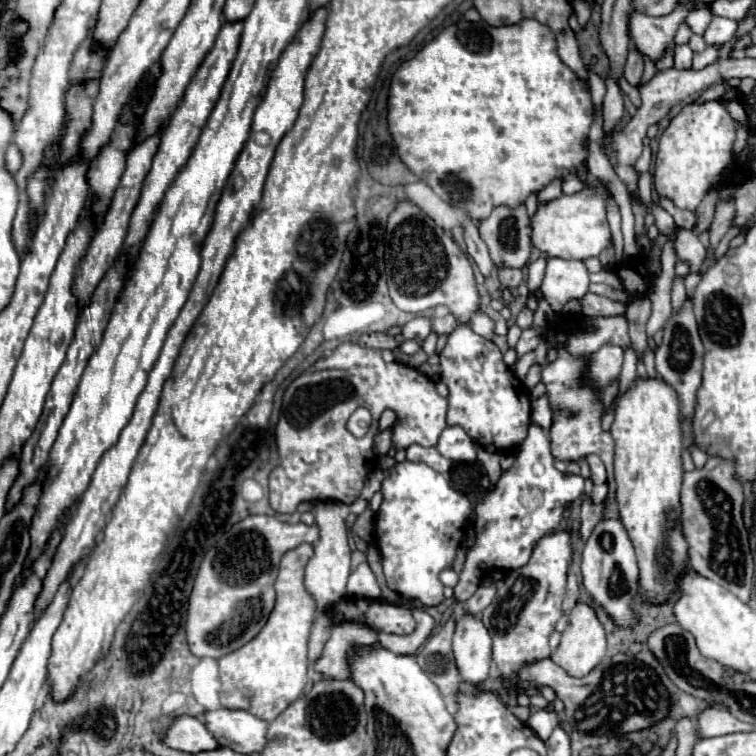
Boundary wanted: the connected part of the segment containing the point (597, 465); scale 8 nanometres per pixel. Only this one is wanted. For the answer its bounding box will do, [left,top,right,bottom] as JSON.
[587,454,607,484]

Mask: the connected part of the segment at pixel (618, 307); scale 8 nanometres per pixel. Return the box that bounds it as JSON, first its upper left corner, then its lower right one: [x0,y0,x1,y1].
[579,292,625,316]

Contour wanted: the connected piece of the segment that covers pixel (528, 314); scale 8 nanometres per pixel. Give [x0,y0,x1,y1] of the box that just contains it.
[515,306,533,330]

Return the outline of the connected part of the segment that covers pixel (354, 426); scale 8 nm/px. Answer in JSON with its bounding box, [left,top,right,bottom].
[347,408,371,436]

